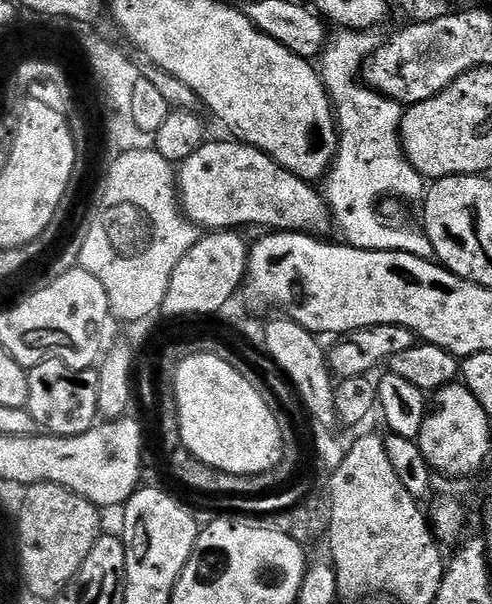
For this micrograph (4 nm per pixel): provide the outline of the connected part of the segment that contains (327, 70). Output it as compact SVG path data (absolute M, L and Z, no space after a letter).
M341 29L338 35L328 40L325 50L319 56L319 74L325 91L329 94L329 101L333 105L333 117L337 124L337 154L333 157L333 164L325 173L323 180L323 194L325 203L329 206L332 222L342 240L355 249L368 251L402 251L411 253L420 259L430 258L431 248L429 237L424 230L413 227L392 227L381 216L377 206L381 199L417 199L420 200L427 190L426 180L407 161L405 151L401 148L401 116L402 104L386 95L366 87L361 80L361 68L365 66L366 59L377 50L379 39L376 34L369 31L350 31Z

